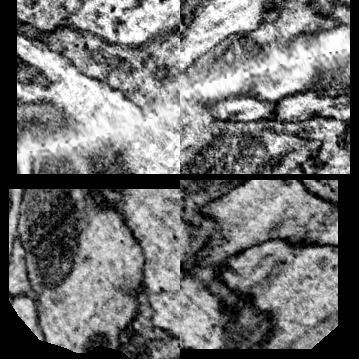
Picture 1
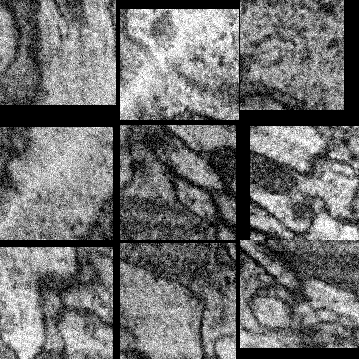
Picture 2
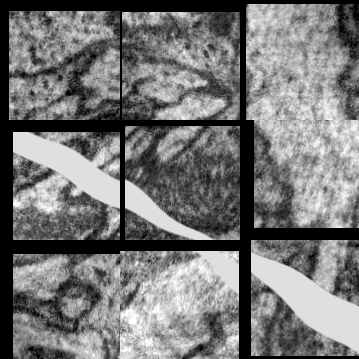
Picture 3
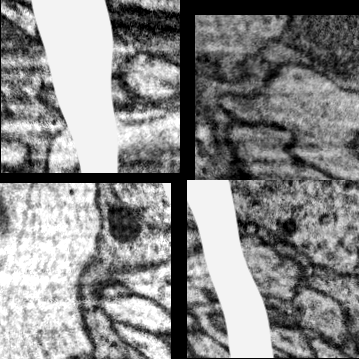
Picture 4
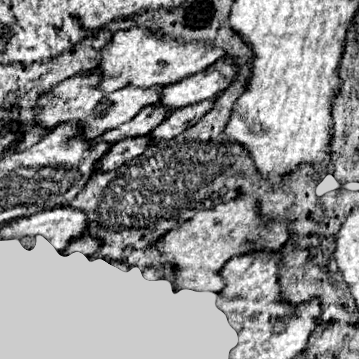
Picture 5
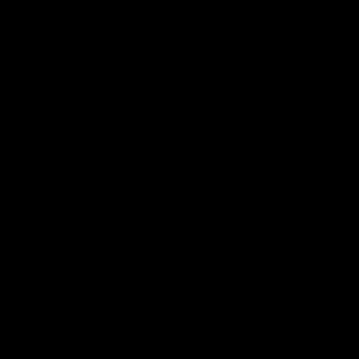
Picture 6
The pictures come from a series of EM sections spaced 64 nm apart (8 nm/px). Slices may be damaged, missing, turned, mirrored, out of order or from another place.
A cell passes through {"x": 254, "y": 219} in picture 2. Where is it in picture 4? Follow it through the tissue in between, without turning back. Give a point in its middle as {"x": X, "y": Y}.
{"x": 205, "y": 348}

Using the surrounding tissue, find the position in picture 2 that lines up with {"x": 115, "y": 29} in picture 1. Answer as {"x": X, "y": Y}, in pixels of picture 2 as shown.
{"x": 188, "y": 59}

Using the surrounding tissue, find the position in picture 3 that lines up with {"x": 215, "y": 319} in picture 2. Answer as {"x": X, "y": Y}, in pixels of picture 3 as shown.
{"x": 106, "y": 319}

